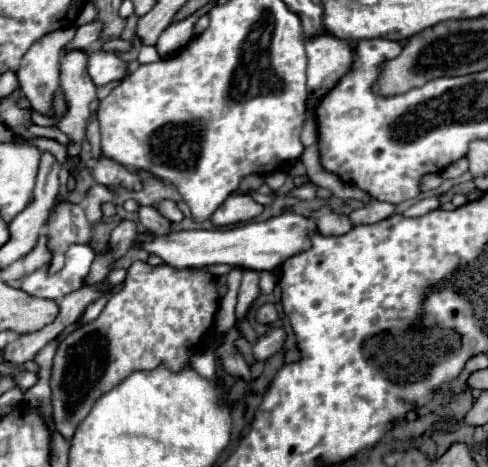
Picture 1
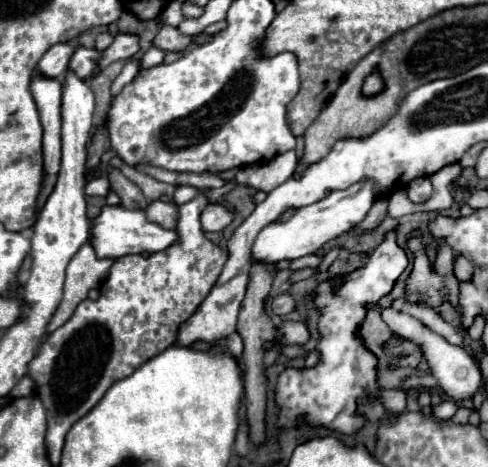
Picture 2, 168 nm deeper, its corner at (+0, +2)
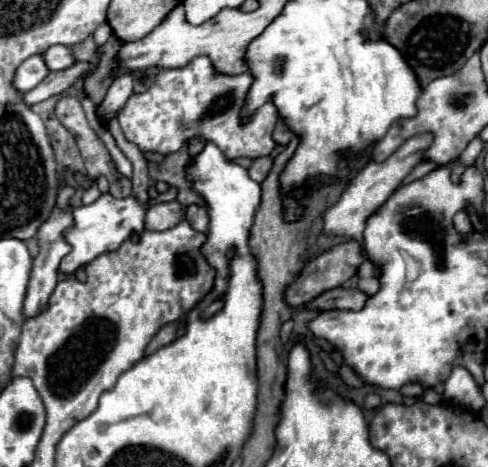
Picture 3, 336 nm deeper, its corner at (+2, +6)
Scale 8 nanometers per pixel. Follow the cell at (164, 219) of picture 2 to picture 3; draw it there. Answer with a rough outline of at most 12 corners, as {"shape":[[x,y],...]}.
{"shape":[[178,201],[154,203],[146,211],[146,229],[172,229],[182,217]]}

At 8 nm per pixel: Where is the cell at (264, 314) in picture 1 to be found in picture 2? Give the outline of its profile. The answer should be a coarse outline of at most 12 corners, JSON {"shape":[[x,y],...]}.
{"shape":[[290,293],[272,299],[270,307],[276,315],[294,311],[296,301]]}

